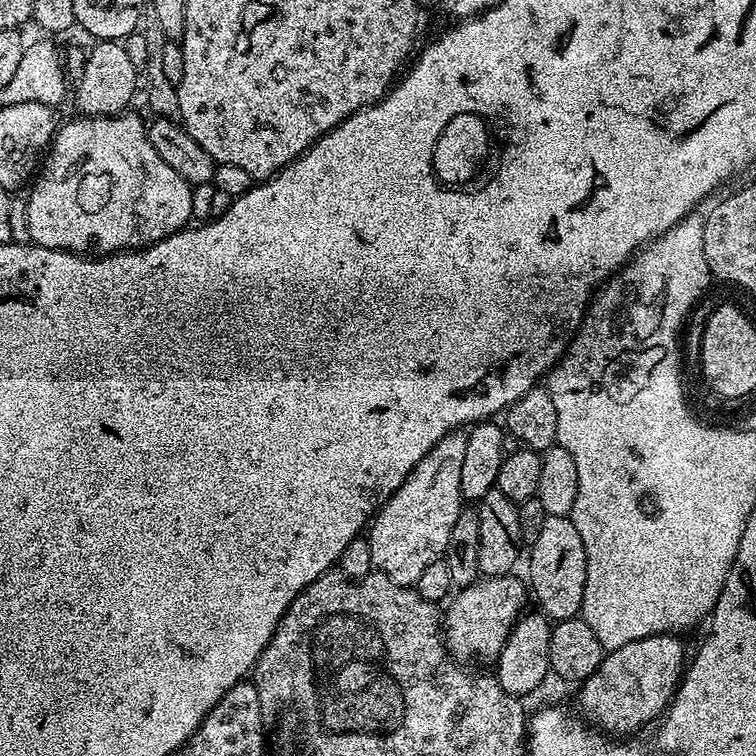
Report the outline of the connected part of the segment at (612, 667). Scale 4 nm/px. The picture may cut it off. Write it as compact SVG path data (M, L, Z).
M663 632L611 649L598 670L594 670L594 674L590 674L590 678L583 681L579 689L580 708L585 716L583 719L593 720L588 721L593 725L601 724L596 726L605 733L615 734L620 738L631 737L628 736L631 732L646 727L651 720L659 721L672 703L676 685L680 683L686 667L684 644L680 639L679 635Z

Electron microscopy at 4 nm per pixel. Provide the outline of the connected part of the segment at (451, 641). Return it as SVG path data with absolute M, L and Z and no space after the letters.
M516 574L507 576L484 576L476 583L459 589L451 597L442 616L442 635L444 646L457 661L468 660L495 661L499 657L502 646L506 646L506 638L512 632L522 613L524 603L530 600L530 592L525 581Z

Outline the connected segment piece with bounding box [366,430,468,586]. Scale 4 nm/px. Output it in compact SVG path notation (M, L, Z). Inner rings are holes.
M453 430L447 436L435 444L414 466L414 470L398 486L398 490L393 496L388 497L388 501L380 506L379 512L372 517L370 527L366 532L366 539L370 546L370 558L375 571L384 573L390 582L395 584L407 584L414 586L418 578L422 578L422 570L430 566L434 561L443 557L446 550L446 542L450 542L450 529L454 527L454 522L458 522L458 514L462 511L462 461L466 455L467 435L463 431Z

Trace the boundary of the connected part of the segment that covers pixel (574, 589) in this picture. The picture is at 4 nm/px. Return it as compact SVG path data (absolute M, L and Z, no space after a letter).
M546 516L542 530L531 542L532 553L527 553L527 583L531 595L537 600L539 611L549 621L575 620L580 616L582 594L586 594L586 546L582 546L582 534L574 530L574 522L566 516Z

